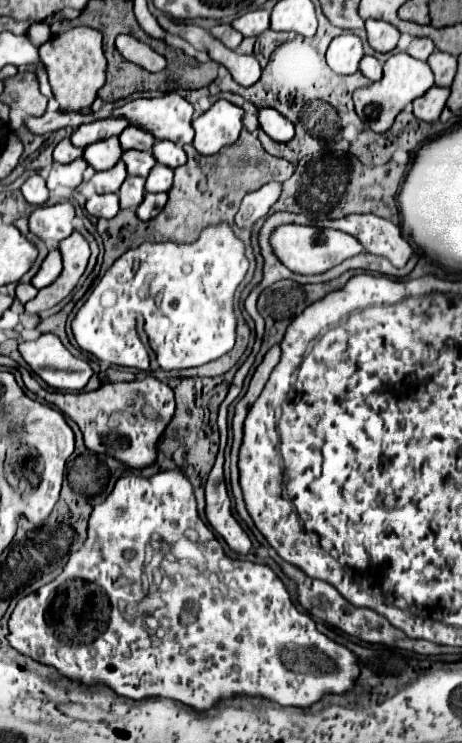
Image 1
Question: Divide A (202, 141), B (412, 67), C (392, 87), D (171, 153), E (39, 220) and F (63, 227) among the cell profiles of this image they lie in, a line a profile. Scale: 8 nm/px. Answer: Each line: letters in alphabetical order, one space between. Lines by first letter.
A
B C
D
E F

